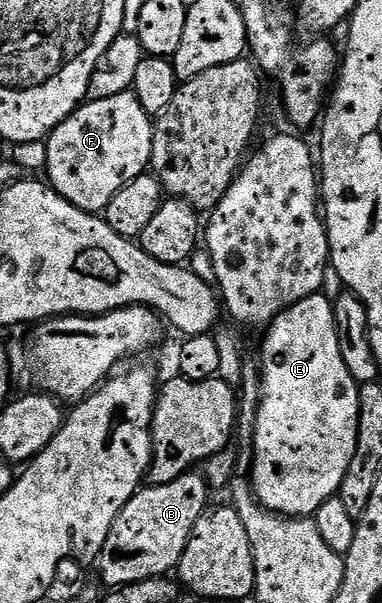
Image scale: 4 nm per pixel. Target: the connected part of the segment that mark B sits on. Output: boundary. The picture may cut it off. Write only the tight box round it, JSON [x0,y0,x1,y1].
[96,472,209,587]

